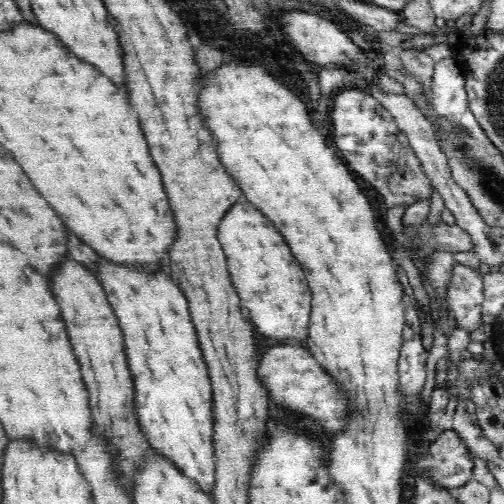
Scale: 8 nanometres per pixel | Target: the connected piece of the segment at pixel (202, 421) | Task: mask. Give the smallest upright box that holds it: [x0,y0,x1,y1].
[102,260,216,495]

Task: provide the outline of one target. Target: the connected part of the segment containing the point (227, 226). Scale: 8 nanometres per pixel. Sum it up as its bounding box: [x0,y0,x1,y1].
[219,200,312,346]

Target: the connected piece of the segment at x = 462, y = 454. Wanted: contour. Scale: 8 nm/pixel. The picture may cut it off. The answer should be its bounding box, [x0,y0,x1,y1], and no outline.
[423,429,474,489]

